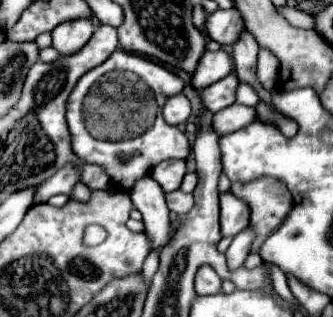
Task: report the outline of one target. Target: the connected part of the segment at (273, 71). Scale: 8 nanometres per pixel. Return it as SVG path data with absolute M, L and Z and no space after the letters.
M265 48L259 50L259 64L257 64L257 78L267 88L273 90L279 84L279 60Z

